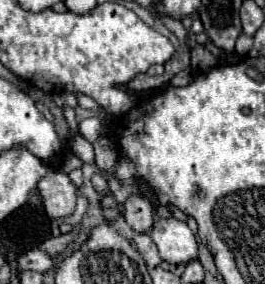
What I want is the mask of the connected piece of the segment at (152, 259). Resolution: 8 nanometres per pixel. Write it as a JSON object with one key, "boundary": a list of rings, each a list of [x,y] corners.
{"boundary":[[[135,233],[133,235],[133,243],[139,249],[139,253],[143,255],[143,259],[147,261],[147,267],[157,267],[161,265],[161,257],[157,251],[157,245],[153,243],[153,239],[149,237],[149,233]]]}

